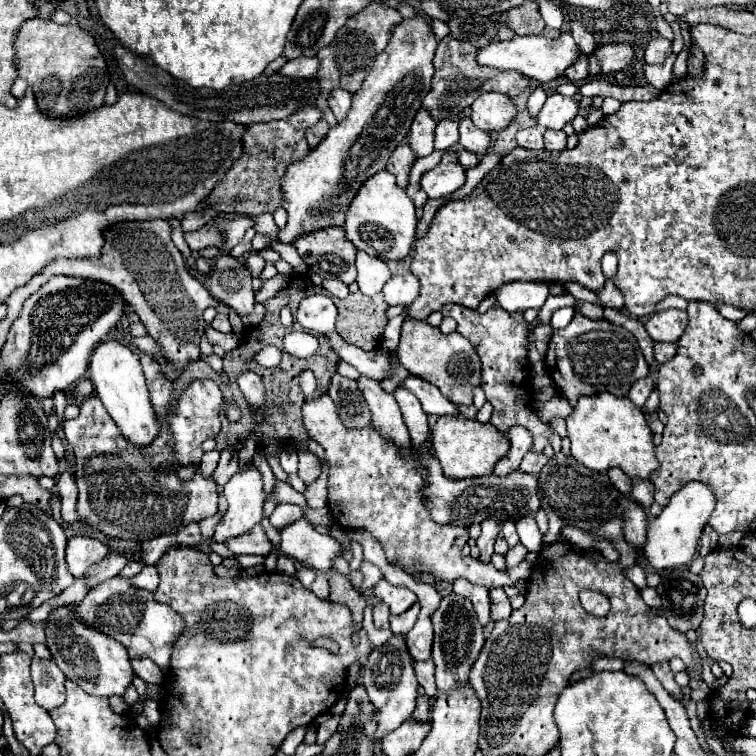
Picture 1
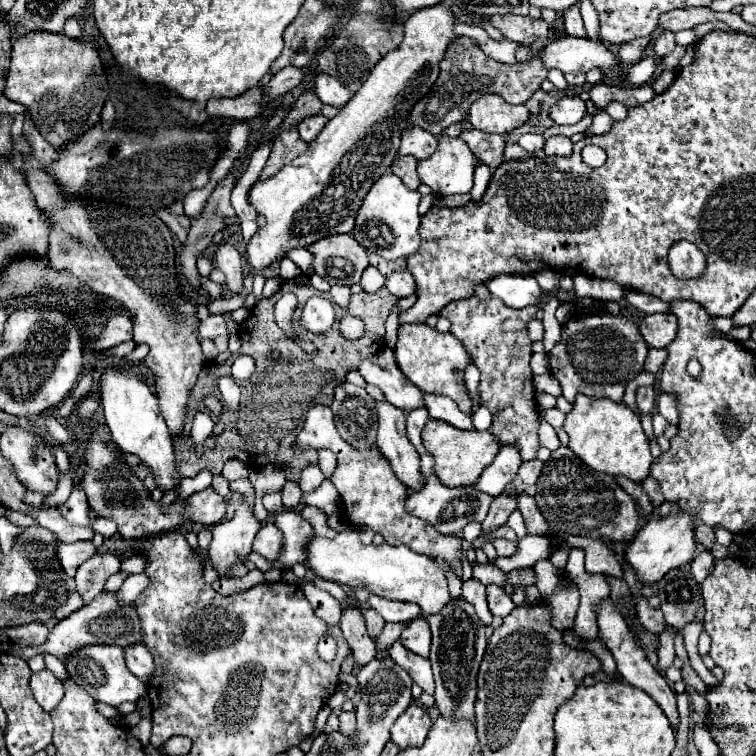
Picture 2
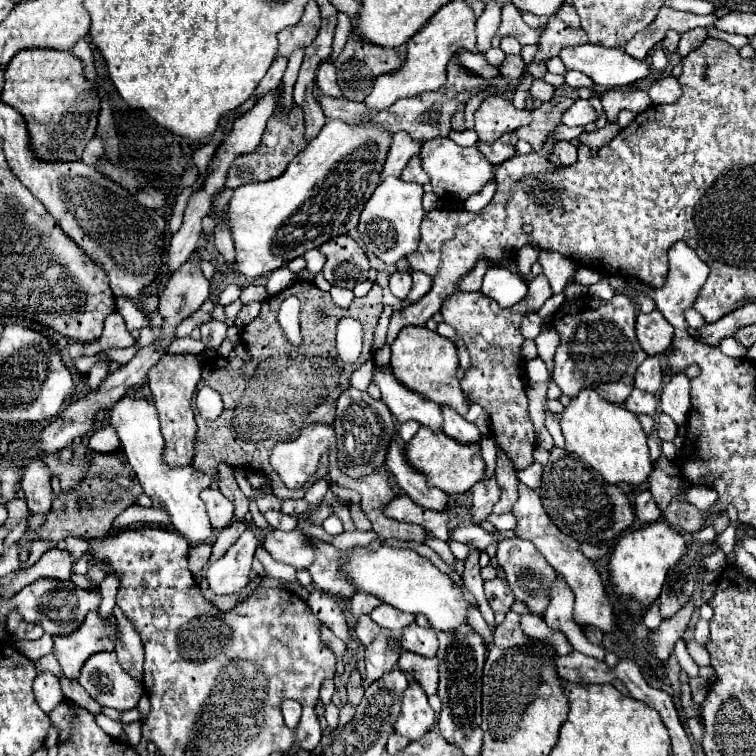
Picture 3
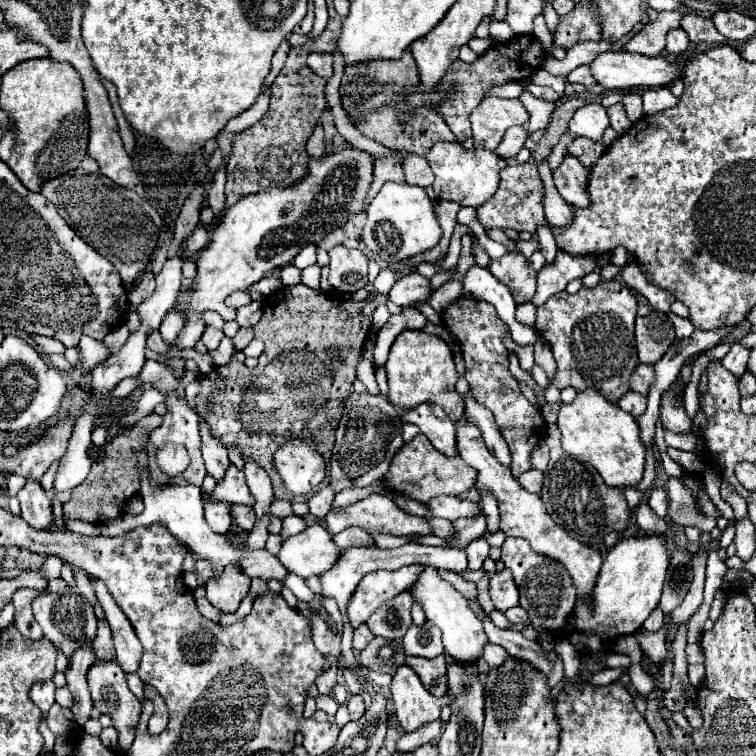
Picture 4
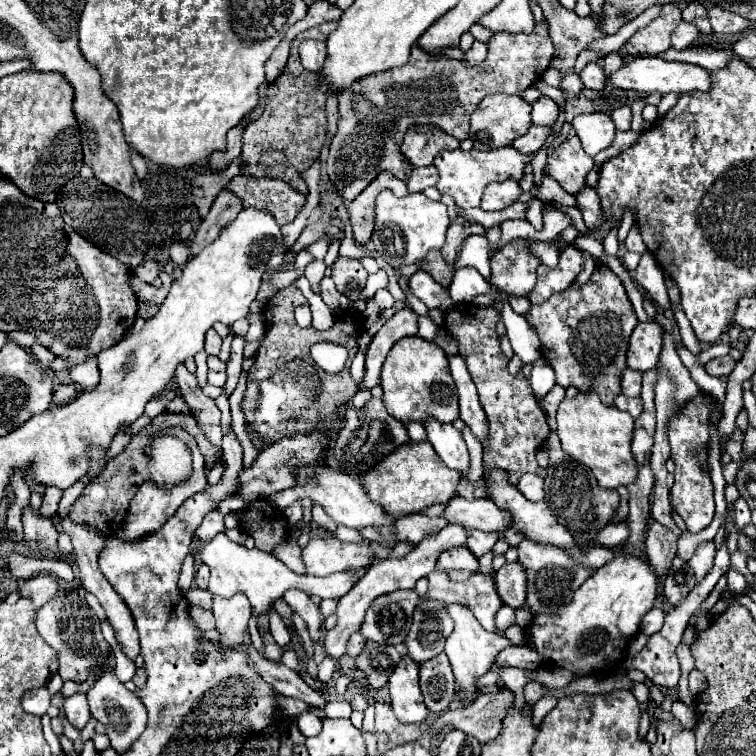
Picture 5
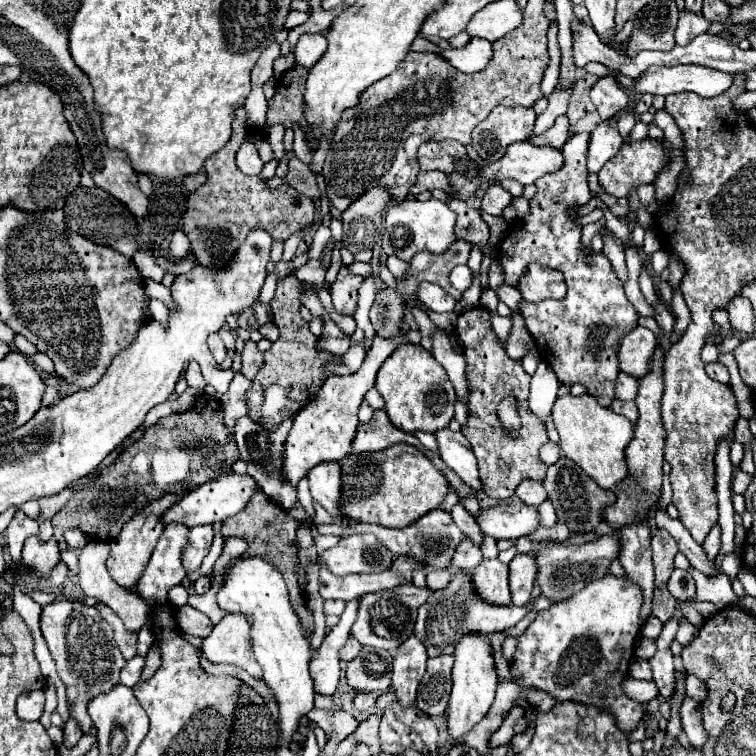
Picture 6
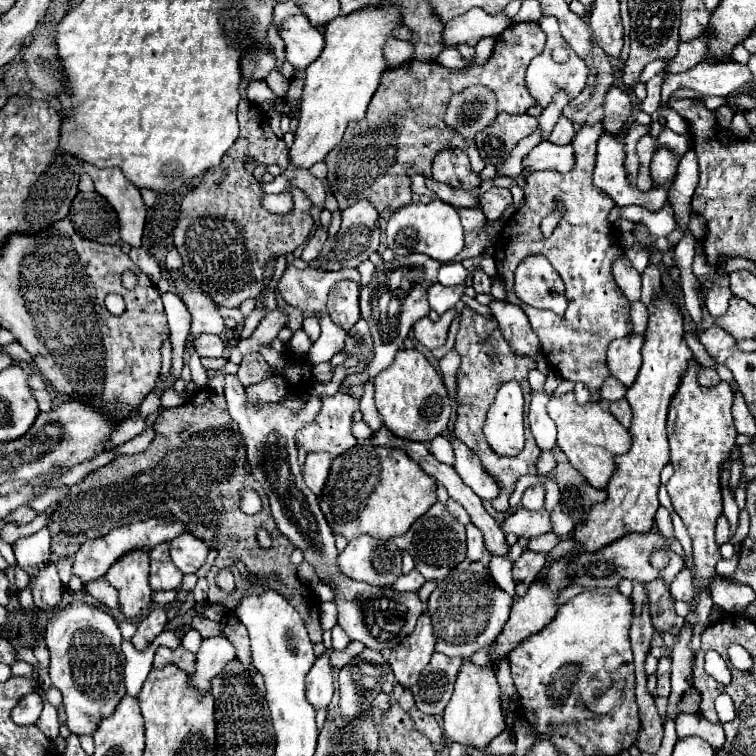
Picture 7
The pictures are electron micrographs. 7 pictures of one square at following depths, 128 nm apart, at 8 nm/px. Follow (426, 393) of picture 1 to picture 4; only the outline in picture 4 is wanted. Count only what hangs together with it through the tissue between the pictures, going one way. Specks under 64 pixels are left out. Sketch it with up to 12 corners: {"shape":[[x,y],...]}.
{"shape":[[456,422],[462,460],[500,506],[500,530],[558,560],[578,600],[596,586],[602,554],[570,538],[544,502]]}

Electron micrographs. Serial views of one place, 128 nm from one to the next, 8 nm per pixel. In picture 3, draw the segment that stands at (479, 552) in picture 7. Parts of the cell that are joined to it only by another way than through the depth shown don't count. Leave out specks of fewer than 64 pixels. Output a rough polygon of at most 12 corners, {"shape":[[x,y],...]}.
{"shape":[[314,536],[316,560],[308,572],[314,586],[350,600],[354,588],[338,574],[340,552]]}

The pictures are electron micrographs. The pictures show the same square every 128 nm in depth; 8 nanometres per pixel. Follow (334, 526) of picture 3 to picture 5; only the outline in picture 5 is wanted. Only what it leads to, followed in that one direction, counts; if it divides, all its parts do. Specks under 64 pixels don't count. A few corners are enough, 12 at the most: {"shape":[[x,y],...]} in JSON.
{"shape":[[328,466],[318,482],[266,500],[284,510],[312,498],[342,526],[376,528],[394,544],[394,518],[362,484]]}

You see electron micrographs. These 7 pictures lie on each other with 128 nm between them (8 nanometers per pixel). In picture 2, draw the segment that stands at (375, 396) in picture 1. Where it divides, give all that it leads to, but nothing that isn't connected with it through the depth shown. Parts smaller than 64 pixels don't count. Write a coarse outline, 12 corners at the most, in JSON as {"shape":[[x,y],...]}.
{"shape":[[376,402],[376,446],[412,490],[422,486],[420,458],[406,436],[406,414]]}

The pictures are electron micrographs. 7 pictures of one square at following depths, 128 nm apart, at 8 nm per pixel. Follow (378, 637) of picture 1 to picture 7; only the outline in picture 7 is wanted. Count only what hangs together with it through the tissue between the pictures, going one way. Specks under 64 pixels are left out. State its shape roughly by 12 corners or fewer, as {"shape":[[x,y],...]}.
{"shape":[[434,654],[410,688],[418,710],[442,716],[462,658]]}

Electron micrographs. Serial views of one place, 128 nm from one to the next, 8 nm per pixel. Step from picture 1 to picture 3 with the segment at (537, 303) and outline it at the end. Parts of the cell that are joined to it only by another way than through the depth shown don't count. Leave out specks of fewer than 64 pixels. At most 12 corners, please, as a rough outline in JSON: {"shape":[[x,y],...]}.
{"shape":[[492,266],[484,274],[482,292],[502,308],[528,294],[518,272]]}

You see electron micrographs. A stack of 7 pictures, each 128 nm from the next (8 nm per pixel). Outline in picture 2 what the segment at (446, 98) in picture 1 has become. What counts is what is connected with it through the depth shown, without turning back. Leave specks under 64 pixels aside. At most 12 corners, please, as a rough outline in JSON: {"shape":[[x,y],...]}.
{"shape":[[476,40],[448,44],[410,124],[438,136],[482,94],[524,104],[546,80],[540,60],[502,64]]}

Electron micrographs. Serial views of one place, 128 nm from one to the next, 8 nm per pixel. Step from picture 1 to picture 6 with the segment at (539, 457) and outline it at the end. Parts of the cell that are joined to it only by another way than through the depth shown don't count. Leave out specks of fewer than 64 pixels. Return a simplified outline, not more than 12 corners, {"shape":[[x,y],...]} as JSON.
{"shape":[[522,480],[516,496],[528,506],[546,500],[542,482]]}

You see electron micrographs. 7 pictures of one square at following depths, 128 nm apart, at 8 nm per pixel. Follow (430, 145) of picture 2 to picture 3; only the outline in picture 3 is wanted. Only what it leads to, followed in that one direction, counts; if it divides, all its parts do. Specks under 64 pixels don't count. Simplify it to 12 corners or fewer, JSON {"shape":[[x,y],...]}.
{"shape":[[396,132],[382,178],[400,176],[408,160],[420,154],[420,140]]}

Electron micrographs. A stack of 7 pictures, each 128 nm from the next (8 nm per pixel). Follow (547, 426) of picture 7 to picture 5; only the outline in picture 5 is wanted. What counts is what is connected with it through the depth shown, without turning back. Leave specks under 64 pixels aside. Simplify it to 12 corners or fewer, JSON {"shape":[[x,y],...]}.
{"shape":[[544,358],[532,366],[530,386],[534,396],[548,394],[554,370]]}

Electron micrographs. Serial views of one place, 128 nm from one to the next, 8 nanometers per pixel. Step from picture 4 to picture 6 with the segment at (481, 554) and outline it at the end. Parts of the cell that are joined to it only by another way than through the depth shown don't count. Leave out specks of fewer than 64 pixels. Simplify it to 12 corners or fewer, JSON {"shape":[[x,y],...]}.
{"shape":[[460,502],[452,508],[456,526],[468,540],[482,546],[482,536],[476,520]]}

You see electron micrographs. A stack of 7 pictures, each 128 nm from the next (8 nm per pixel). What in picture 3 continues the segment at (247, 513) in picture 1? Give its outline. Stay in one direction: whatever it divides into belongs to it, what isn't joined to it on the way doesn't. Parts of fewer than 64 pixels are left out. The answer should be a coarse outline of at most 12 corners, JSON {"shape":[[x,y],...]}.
{"shape":[[246,528],[206,578],[216,594],[248,584],[258,540]]}

